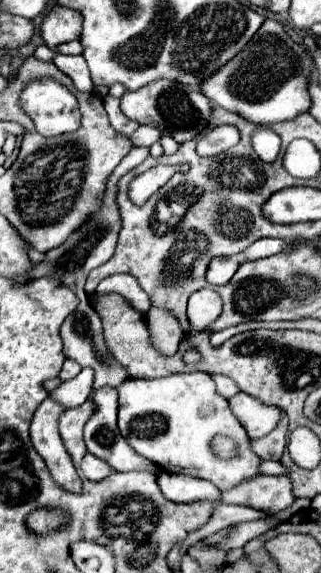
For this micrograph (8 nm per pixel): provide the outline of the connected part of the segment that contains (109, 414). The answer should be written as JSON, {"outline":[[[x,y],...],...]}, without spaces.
{"outline":[[[102,386],[98,390],[94,390],[90,394],[90,400],[94,402],[96,410],[94,414],[90,416],[90,420],[86,422],[84,426],[84,442],[86,442],[86,448],[90,454],[102,458],[112,470],[116,472],[152,472],[154,474],[154,464],[146,458],[142,458],[140,454],[134,452],[132,446],[128,446],[128,442],[122,438],[118,426],[116,426],[116,410],[118,410],[118,392],[110,386]]]}

